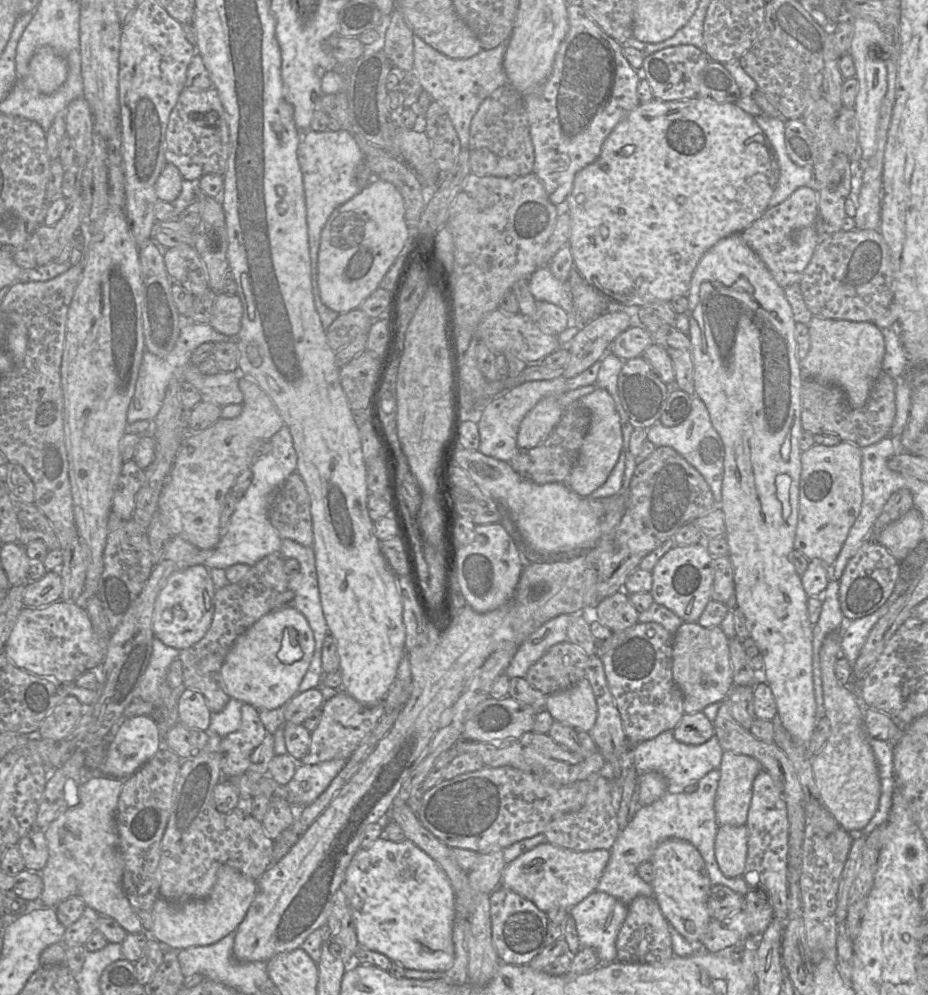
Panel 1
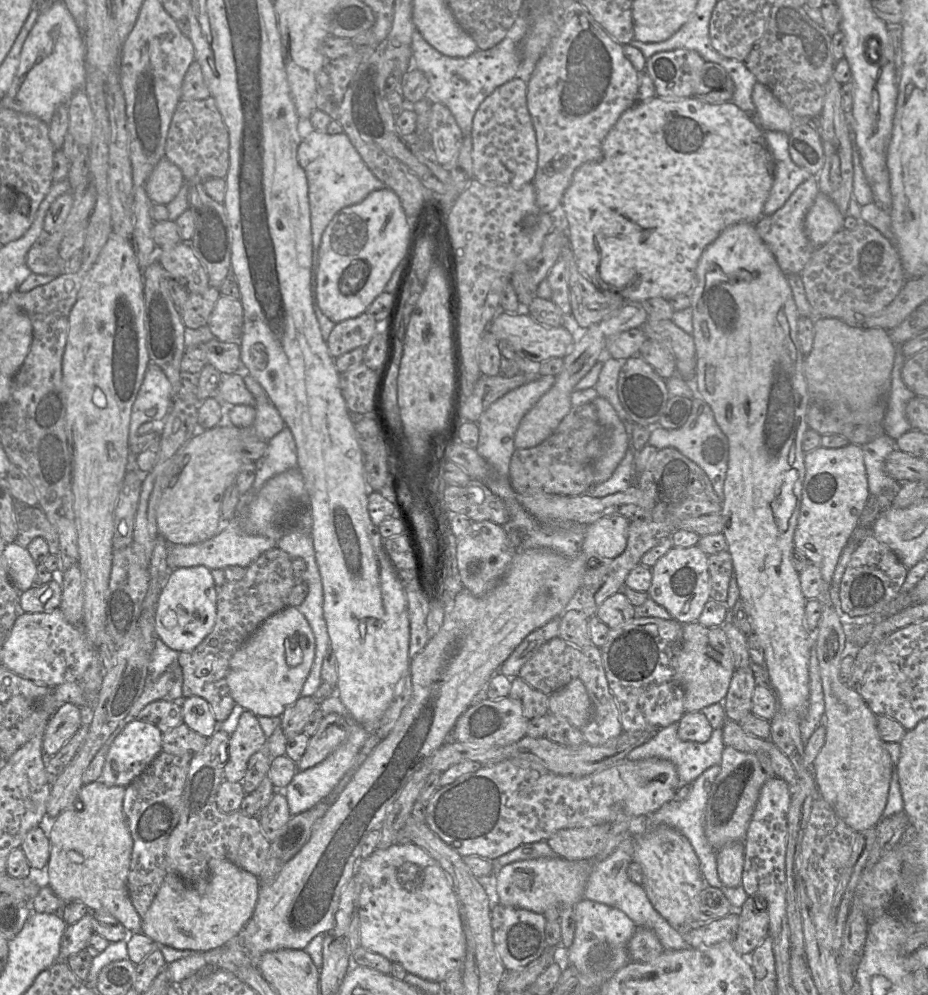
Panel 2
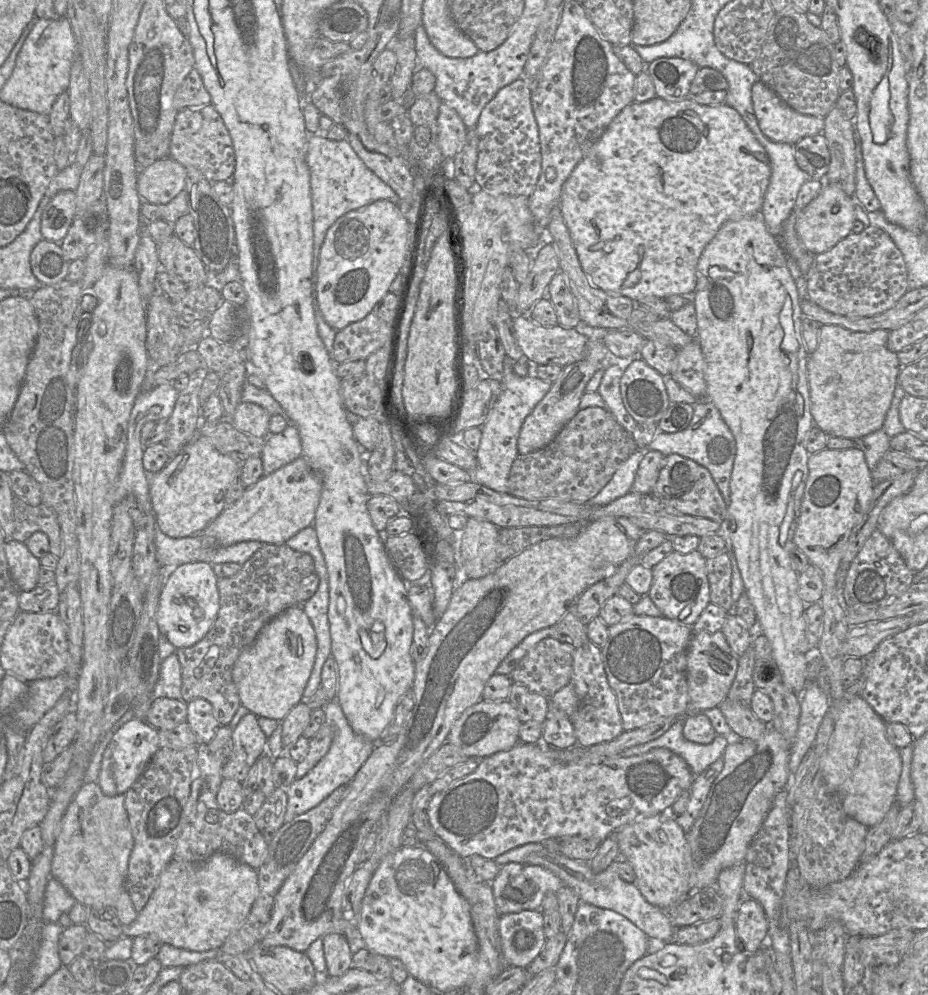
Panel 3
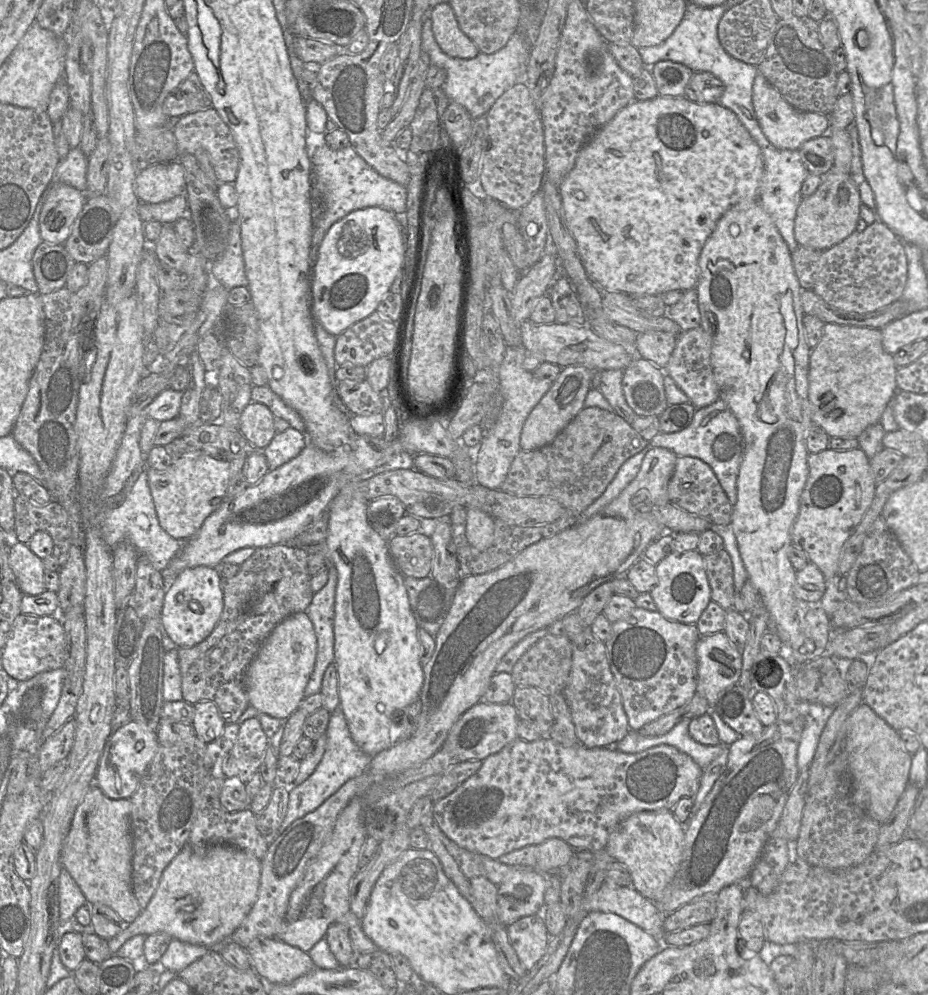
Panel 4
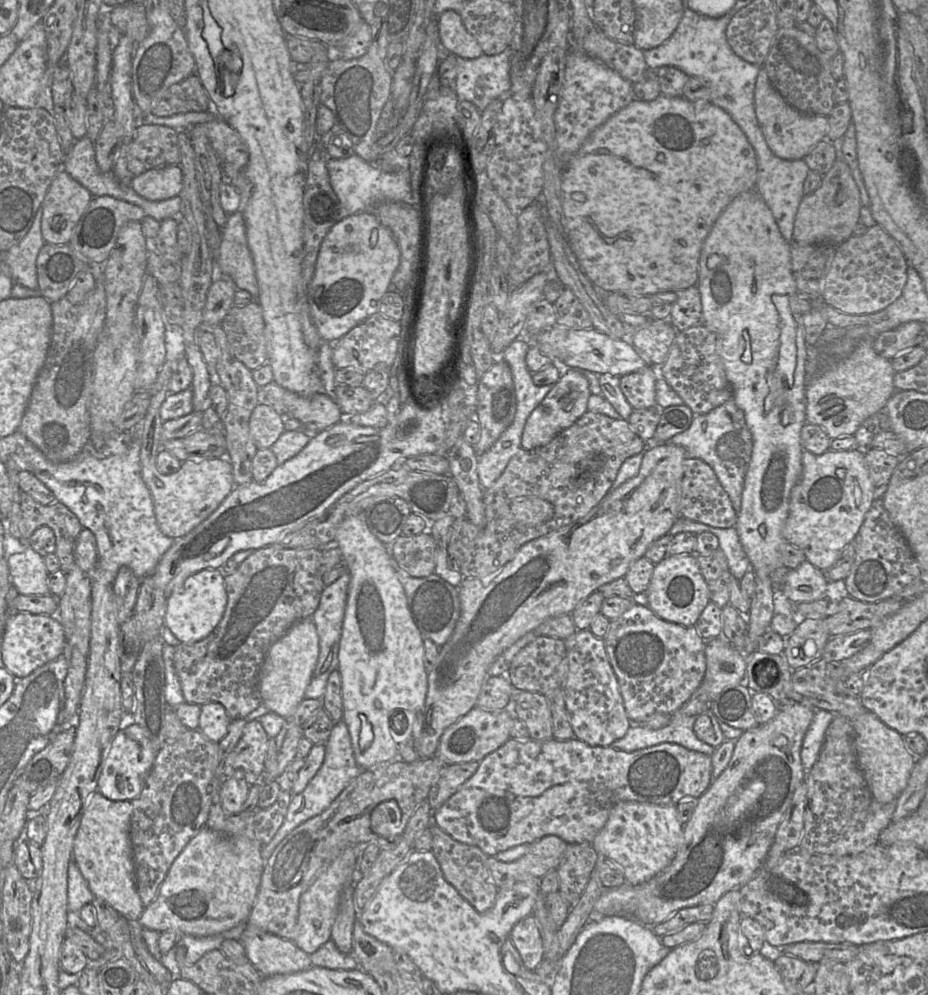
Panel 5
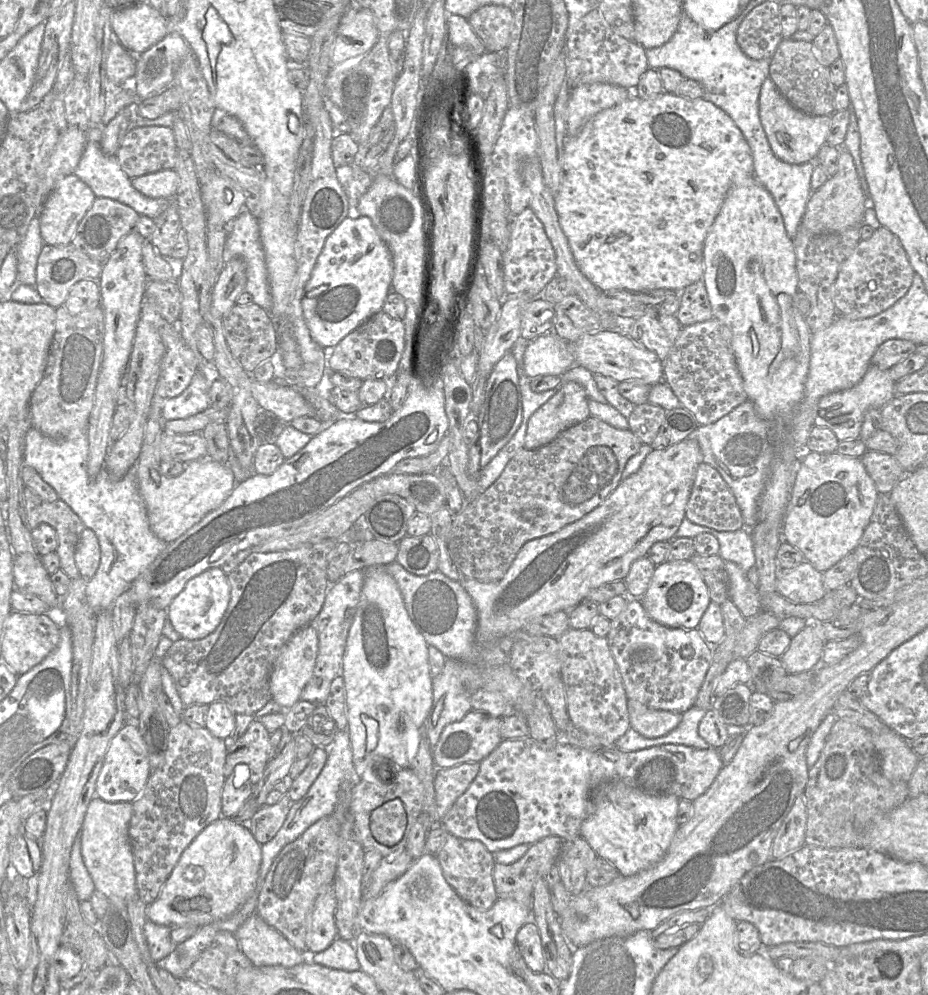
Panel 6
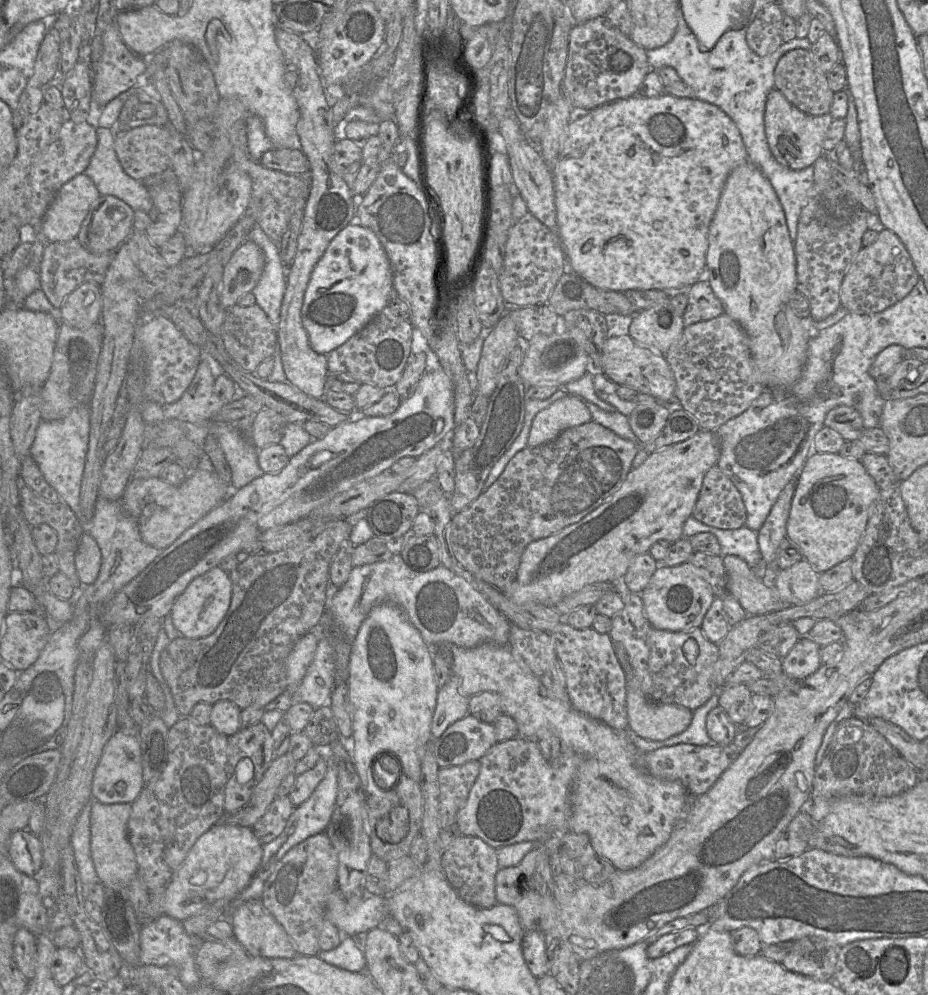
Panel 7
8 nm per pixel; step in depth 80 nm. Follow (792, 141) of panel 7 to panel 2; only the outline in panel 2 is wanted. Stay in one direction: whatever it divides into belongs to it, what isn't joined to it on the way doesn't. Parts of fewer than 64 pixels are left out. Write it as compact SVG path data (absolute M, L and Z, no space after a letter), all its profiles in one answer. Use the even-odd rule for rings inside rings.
M756 82L752 92L752 102L757 109L757 117L761 127L765 131L776 131L790 134L800 122L812 122L812 120L800 120L794 117L773 95L771 90Z

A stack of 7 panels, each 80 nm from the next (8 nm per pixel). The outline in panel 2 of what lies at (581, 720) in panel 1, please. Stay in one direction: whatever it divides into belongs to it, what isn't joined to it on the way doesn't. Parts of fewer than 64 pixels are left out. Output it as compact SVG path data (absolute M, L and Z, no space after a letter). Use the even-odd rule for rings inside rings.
M574 679L548 696L548 712L582 729L591 718L591 701L580 679Z

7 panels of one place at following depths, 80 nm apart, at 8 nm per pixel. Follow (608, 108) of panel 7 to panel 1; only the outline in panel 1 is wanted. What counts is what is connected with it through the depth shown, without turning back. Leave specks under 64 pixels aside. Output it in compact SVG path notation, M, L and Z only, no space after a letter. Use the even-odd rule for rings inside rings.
M694 97L687 100L680 101L661 101L653 98L646 104L639 104L633 109L623 120L621 120L616 127L612 130L609 136L606 138L602 145L602 149L599 157L593 163L587 165L581 169L574 178L572 190L565 202L564 208L570 215L570 234L568 244L571 248L574 268L586 279L586 281L592 285L596 290L605 295L609 300L614 300L622 303L626 306L644 306L648 303L665 301L669 302L673 298L678 296L687 295L690 288L690 283L694 270L702 258L702 256L719 240L734 233L741 233L745 230L753 221L759 218L767 209L767 204L771 198L775 185L777 182L777 163L773 148L768 141L767 137L758 126L754 118L748 113L740 109L735 103L717 103L711 98Z

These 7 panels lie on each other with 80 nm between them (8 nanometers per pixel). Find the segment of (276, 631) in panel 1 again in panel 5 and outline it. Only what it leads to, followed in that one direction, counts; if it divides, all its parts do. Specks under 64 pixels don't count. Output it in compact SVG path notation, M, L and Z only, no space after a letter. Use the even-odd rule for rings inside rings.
M312 617L293 624L268 649L258 675L258 689L264 705L270 712L283 718L290 717L305 698L319 656L319 637Z

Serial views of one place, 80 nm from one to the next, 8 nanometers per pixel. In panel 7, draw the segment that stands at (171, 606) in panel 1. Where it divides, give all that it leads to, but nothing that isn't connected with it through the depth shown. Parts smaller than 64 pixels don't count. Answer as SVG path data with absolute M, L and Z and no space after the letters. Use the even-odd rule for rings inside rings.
M217 566L193 579L175 600L170 612L173 624L186 638L205 638L211 635L225 617L231 603L232 582L229 572Z

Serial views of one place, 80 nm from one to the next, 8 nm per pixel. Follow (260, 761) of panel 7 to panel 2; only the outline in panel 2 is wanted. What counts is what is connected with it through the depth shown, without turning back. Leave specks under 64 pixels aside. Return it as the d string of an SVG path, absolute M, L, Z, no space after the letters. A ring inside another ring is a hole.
M245 710L239 718L237 728L229 737L224 778L230 782L241 782L251 756L267 745L267 739L258 717Z

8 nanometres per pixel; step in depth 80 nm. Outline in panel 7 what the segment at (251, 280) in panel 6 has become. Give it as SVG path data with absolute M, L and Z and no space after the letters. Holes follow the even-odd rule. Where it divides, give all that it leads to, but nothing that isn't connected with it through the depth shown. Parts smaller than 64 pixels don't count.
M255 224L248 233L248 240L256 243L263 251L265 266L257 285L251 291L258 304L267 314L271 323L277 328L280 322L281 305L286 289L287 268L281 261L278 246L267 236L262 228Z

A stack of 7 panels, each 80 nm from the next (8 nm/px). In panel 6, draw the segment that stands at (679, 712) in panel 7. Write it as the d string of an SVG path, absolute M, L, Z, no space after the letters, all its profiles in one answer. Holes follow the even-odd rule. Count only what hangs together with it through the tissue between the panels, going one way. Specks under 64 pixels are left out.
M628 699L630 727L646 738L664 736L675 729L682 720L682 714L667 710L650 709L642 703Z

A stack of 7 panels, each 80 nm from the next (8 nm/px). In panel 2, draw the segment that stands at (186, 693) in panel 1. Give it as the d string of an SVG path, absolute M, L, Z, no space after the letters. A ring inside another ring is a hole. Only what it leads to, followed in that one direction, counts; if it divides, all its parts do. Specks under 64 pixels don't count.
M190 696L181 701L183 723L200 735L210 738L218 730L209 703L202 697Z

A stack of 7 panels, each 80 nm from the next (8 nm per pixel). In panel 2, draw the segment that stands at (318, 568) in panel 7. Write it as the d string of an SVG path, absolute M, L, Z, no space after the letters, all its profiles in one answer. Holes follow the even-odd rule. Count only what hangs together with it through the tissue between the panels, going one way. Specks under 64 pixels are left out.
M271 548L249 565L241 580L226 582L219 587L216 621L212 631L194 649L179 652L177 662L183 672L183 698L204 698L218 723L229 717L236 704L227 683L232 656L264 620L287 607L287 597L297 583L291 560L280 548Z

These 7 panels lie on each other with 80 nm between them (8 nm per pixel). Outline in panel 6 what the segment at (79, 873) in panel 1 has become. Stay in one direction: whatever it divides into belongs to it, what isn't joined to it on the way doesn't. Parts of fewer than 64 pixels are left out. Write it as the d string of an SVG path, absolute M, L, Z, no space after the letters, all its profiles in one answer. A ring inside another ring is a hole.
M95 796L89 803L82 828L81 853L95 889L125 901L138 897L136 872L129 841L129 823L133 813L132 802L110 803Z

